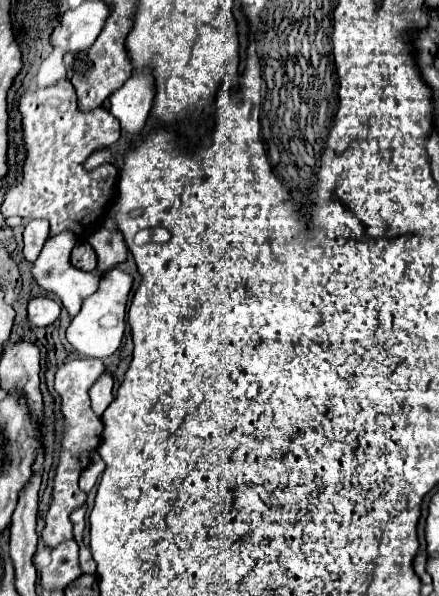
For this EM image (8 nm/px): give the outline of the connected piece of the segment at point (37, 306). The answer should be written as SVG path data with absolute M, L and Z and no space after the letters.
M34 297L28 303L28 319L36 327L48 327L60 317L60 305L50 297Z

